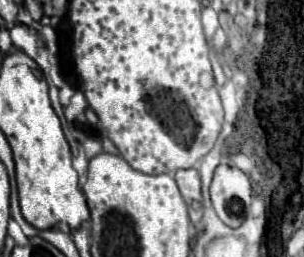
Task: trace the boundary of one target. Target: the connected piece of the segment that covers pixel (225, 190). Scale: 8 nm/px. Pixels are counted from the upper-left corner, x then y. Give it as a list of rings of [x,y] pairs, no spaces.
[[[218,165],[210,185],[214,211],[228,227],[240,227],[252,203],[252,183],[246,173],[230,165]]]

